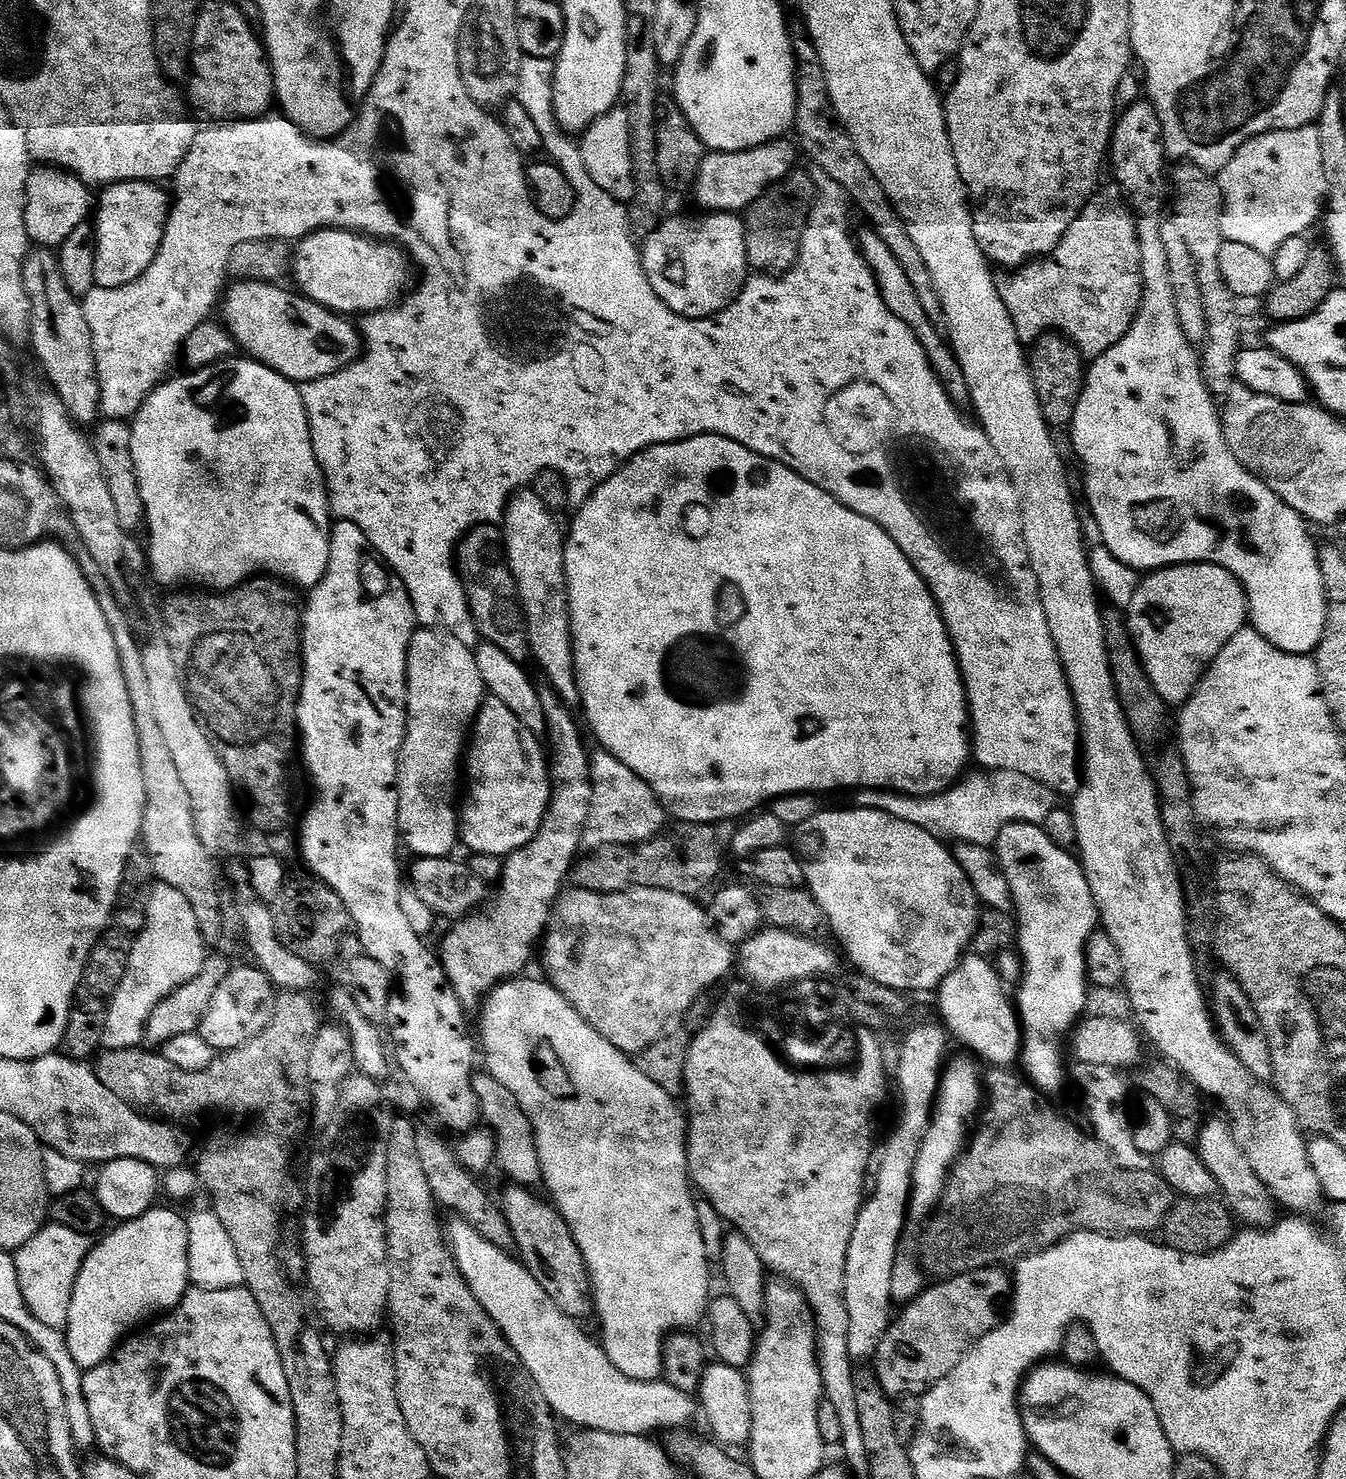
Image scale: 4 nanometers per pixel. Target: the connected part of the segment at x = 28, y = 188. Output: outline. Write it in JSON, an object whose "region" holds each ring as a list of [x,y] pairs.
{"region":[[[55,166],[33,167],[24,180],[24,221],[29,241],[49,250],[59,249],[62,242],[74,231],[74,226],[85,223],[88,212],[89,185],[71,172]]]}

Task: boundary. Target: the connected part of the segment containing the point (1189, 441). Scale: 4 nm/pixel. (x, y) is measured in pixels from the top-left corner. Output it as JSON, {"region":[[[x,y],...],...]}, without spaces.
{"region":[[[1151,103],[1132,104],[1124,113],[1119,113],[1112,129],[1110,141],[1110,164],[1112,160],[1112,176],[1120,183],[1122,191],[1128,195],[1127,203],[1131,211],[1136,215],[1136,229],[1140,239],[1140,261],[1142,262],[1142,282],[1144,283],[1144,297],[1140,303],[1140,309],[1136,320],[1130,326],[1130,330],[1106,354],[1102,354],[1097,360],[1091,361],[1086,372],[1084,382],[1084,393],[1078,402],[1078,410],[1074,414],[1070,431],[1073,436],[1075,449],[1080,459],[1080,468],[1085,476],[1084,490],[1088,494],[1088,504],[1092,507],[1092,516],[1100,527],[1100,536],[1103,547],[1108,548],[1112,554],[1126,566],[1135,568],[1137,573],[1147,574],[1157,568],[1173,568],[1176,564],[1217,564],[1230,574],[1234,574],[1240,581],[1244,592],[1248,595],[1248,610],[1250,613],[1251,627],[1261,632],[1265,638],[1278,650],[1289,652],[1295,656],[1306,656],[1315,653],[1316,648],[1322,642],[1324,631],[1328,625],[1328,590],[1324,585],[1322,566],[1320,565],[1320,548],[1312,537],[1313,529],[1309,521],[1300,516],[1298,510],[1292,508],[1270,486],[1266,486],[1256,477],[1250,469],[1242,466],[1242,462],[1230,450],[1230,446],[1224,437],[1224,425],[1221,413],[1218,411],[1217,401],[1209,392],[1204,373],[1202,371],[1202,360],[1198,355],[1187,334],[1182,330],[1182,322],[1178,316],[1178,306],[1174,300],[1174,285],[1170,282],[1170,265],[1166,255],[1166,245],[1162,243],[1162,226],[1165,217],[1160,216],[1160,211],[1165,211],[1166,204],[1160,201],[1156,188],[1152,183],[1160,172],[1160,167],[1166,161],[1166,153],[1160,135],[1160,124],[1157,122],[1156,111]]]}

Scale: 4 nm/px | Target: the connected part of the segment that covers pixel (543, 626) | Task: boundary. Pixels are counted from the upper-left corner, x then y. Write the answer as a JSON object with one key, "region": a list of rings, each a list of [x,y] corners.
{"region":[[[520,490],[508,501],[508,511],[504,514],[502,527],[504,541],[508,547],[510,570],[518,582],[520,602],[524,605],[524,613],[528,619],[528,641],[532,647],[531,659],[544,670],[544,676],[549,680],[551,691],[555,692],[565,704],[576,706],[580,704],[580,684],[576,680],[576,663],[574,662],[574,646],[572,645],[572,615],[568,605],[568,579],[566,578],[566,558],[564,545],[566,532],[558,521],[557,513],[538,498],[535,490]]]}

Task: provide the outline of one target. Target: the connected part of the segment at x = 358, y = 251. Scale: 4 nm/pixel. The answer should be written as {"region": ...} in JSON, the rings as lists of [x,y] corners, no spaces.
{"region":[[[322,228],[309,231],[295,245],[290,272],[293,277],[296,275],[295,287],[308,299],[332,312],[367,314],[401,303],[409,291],[408,279],[414,268],[408,253],[395,242],[345,232],[342,228]]]}

